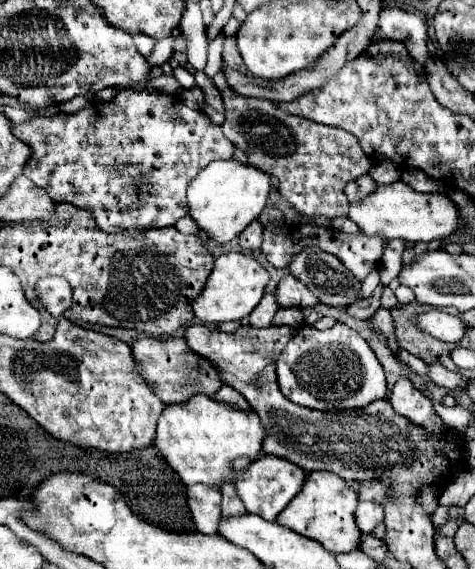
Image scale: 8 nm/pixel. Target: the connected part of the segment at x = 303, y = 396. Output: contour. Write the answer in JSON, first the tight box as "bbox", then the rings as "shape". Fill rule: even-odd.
{"bbox":[277,323,387,411],"shape":[[[335,323],[327,331],[317,331],[309,325],[297,329],[277,361],[277,381],[287,399],[319,411],[361,409],[387,395],[383,367],[375,353],[367,341],[345,323]]]}

